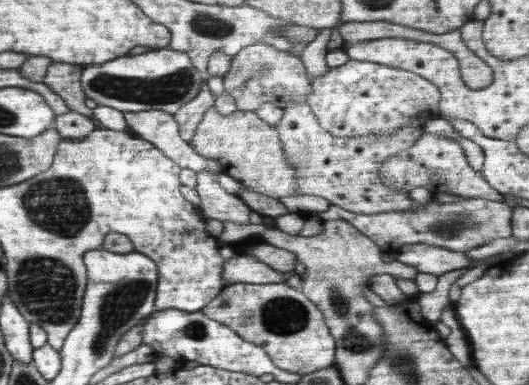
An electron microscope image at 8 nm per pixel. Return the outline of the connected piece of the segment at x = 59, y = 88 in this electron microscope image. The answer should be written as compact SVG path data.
M54 62L47 70L47 75L45 75L42 82L57 93L69 109L89 117L95 123L96 129L103 129L95 119L92 109L85 105L87 96L85 96L80 84L82 71L83 67L79 65Z

